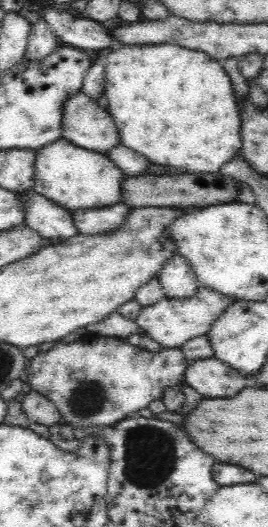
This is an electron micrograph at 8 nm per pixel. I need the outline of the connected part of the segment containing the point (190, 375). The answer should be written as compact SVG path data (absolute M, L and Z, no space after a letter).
M215 358L193 360L183 372L185 385L211 399L233 397L245 387L245 377Z

